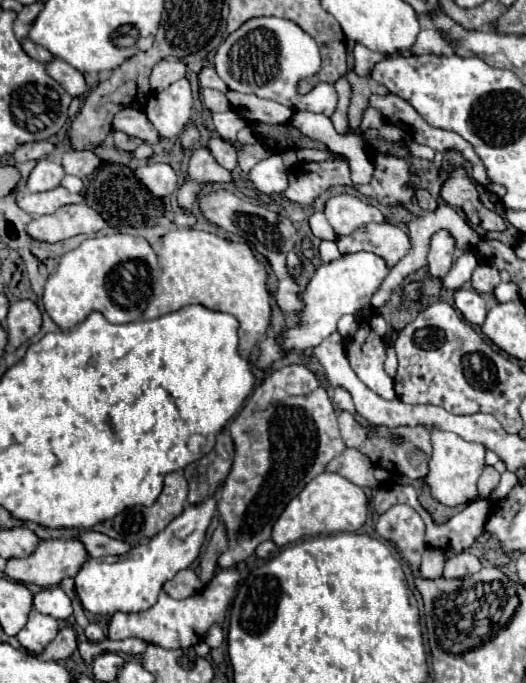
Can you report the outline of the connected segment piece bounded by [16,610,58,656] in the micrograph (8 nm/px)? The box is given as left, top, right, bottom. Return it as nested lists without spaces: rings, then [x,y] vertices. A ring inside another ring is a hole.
[[[38,610],[30,612],[28,624],[18,632],[18,642],[32,654],[42,654],[48,642],[54,640],[58,634],[58,622],[54,618],[48,618],[46,614],[40,614]]]

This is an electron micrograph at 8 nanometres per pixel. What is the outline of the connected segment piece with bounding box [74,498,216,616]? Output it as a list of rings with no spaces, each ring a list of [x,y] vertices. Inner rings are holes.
[[[208,498],[198,506],[188,506],[178,518],[174,518],[160,534],[156,534],[148,544],[132,548],[124,556],[108,558],[88,558],[86,564],[76,574],[76,594],[84,610],[98,616],[112,616],[116,612],[144,612],[156,604],[156,598],[164,582],[172,580],[176,572],[188,568],[200,554],[206,528],[214,516],[216,500]]]

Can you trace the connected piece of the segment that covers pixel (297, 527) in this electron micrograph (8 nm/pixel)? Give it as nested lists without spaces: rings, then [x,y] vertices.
[[[322,472],[310,480],[304,490],[288,502],[280,518],[272,528],[272,542],[276,546],[286,546],[308,536],[318,534],[336,534],[336,532],[356,532],[362,528],[368,516],[368,500],[360,486],[342,478],[340,474]]]

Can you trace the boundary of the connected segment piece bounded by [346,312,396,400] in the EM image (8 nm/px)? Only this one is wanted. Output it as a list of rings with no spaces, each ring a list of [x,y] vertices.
[[[378,312],[362,318],[358,332],[348,340],[348,362],[356,376],[378,396],[394,400],[394,380],[384,372],[388,326]]]

